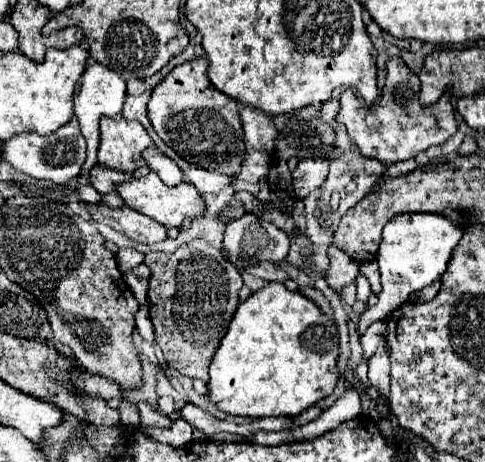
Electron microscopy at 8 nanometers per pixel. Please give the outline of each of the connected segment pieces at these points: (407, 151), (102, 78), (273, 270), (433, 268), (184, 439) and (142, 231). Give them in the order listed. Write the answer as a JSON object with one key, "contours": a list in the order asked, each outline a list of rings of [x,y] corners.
{"contours":[[[[398,56],[388,60],[388,76],[380,102],[366,106],[358,102],[352,90],[344,90],[336,120],[346,126],[352,144],[356,144],[364,156],[378,158],[384,164],[414,158],[418,152],[446,142],[458,128],[456,120],[448,116],[446,120],[442,120],[440,114],[434,114],[432,106],[424,108],[418,102],[418,98],[414,96],[414,72]]],[[[94,62],[94,64],[86,66],[84,74],[80,76],[80,80],[78,80],[78,84],[76,84],[76,92],[74,92],[74,112],[76,112],[78,120],[80,120],[82,134],[84,134],[86,142],[88,142],[88,156],[86,156],[86,162],[84,162],[84,166],[82,166],[82,172],[76,176],[76,180],[80,182],[78,194],[80,194],[80,198],[84,198],[86,202],[90,202],[94,196],[100,196],[100,194],[94,190],[94,186],[88,186],[88,170],[92,170],[92,166],[98,164],[98,160],[96,160],[96,152],[98,152],[98,144],[100,144],[100,138],[98,138],[98,136],[100,136],[100,132],[98,132],[98,120],[100,120],[102,116],[110,116],[110,118],[118,116],[118,114],[122,112],[124,98],[126,98],[126,80],[124,80],[118,72],[110,70],[108,66],[102,66],[100,62]]],[[[262,262],[262,264],[256,264],[256,266],[246,266],[246,272],[248,274],[254,274],[258,278],[264,278],[266,282],[286,282],[290,276],[276,264],[272,262]]],[[[396,214],[396,218],[392,218],[392,222],[384,226],[382,242],[376,254],[376,262],[380,266],[382,276],[382,292],[378,294],[378,304],[368,306],[360,314],[356,324],[358,338],[364,336],[368,326],[378,320],[384,320],[388,314],[392,314],[392,310],[400,308],[412,292],[418,292],[434,280],[440,280],[460,238],[462,228],[458,228],[440,214]]],[[[178,418],[172,420],[170,428],[140,428],[144,434],[150,434],[154,440],[162,440],[162,444],[170,444],[170,446],[186,446],[192,442],[192,426]]],[[[84,202],[84,206],[90,212],[94,222],[106,224],[134,242],[154,244],[154,242],[166,240],[164,226],[160,226],[158,222],[152,222],[152,218],[144,218],[144,214],[140,214],[136,210],[128,210],[128,206],[110,208],[102,202],[100,204],[86,204]]]]}

